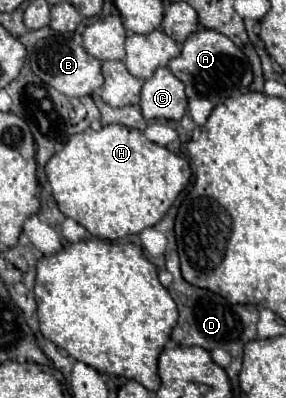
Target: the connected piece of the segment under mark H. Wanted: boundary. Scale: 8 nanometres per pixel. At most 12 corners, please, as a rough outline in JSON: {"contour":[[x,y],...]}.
{"contour":[[142,131],[72,135],[46,163],[94,237],[154,227],[192,171]]}

